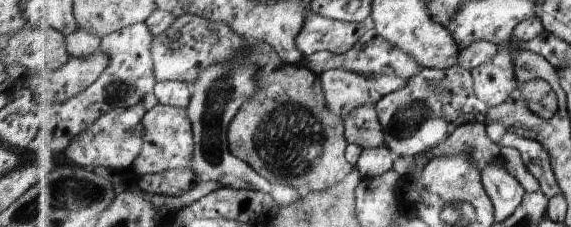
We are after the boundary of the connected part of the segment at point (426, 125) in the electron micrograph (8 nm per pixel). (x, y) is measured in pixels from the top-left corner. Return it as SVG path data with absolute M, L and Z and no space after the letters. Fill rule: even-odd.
M454 65L445 70L425 68L412 76L406 87L385 95L376 106L385 127L388 148L395 156L420 156L448 139L462 124L488 124L489 107L476 97L474 86L471 70Z

